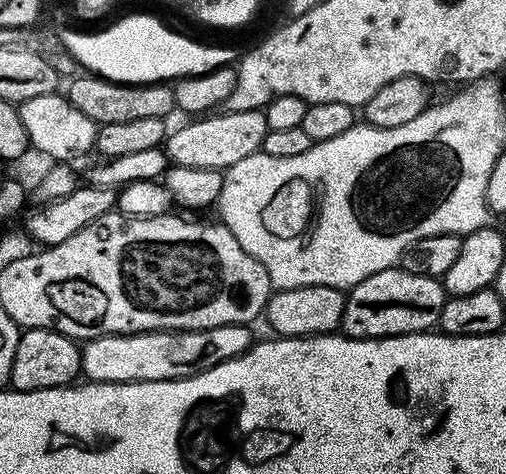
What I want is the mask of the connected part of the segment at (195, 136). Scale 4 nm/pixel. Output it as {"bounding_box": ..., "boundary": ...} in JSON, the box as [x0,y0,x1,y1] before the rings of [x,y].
{"bounding_box":[165,109,269,171],"boundary":[[[263,109],[236,113],[219,111],[214,115],[203,115],[190,121],[193,122],[181,126],[176,133],[174,130],[165,141],[168,158],[174,164],[185,167],[205,167],[225,171],[233,167],[233,163],[241,163],[241,159],[260,152],[265,135],[269,132],[267,114]]]}

